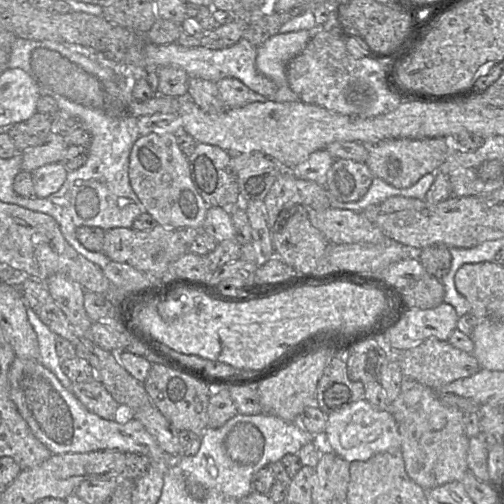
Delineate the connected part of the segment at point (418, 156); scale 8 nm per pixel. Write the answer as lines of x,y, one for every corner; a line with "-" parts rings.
446,137
430,139
405,138
362,144
366,145
368,151
365,164
373,176
398,189
409,188
424,175
437,172
437,168
444,162
453,147
451,139

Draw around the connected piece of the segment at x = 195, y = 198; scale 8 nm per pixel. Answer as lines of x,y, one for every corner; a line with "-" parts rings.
169,132
140,136
129,155
130,185
154,220
165,228
192,227
201,229
208,205
196,191
190,176
188,157
177,145
177,135

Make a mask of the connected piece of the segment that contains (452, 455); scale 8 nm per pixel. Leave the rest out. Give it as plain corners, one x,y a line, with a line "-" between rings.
404,377
398,397
387,408
398,426
405,469
425,491
453,481
462,481
468,471
469,438
464,431
465,412
440,400
436,391

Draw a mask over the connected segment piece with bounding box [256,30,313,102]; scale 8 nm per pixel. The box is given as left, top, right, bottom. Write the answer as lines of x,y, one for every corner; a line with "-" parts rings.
299,30
285,34
277,33
257,46
256,68
258,72
273,81
277,86
276,93
269,100
276,102
300,101
299,96
288,85
286,70
290,60
304,49
312,35
313,31
308,30

